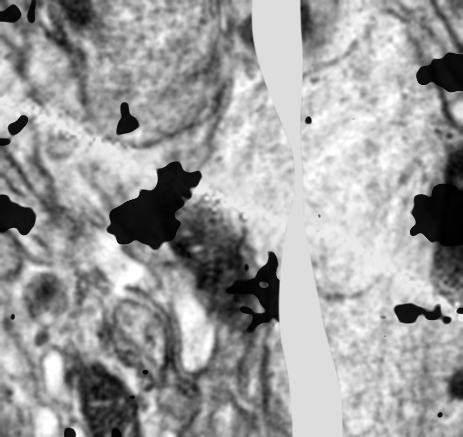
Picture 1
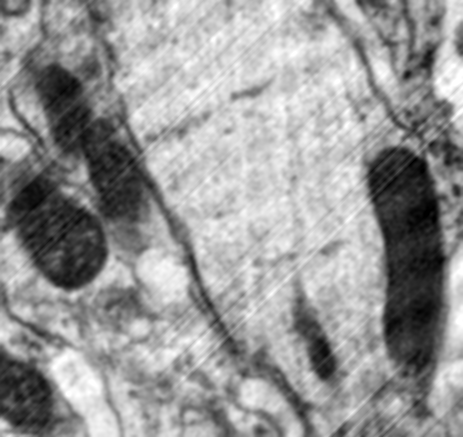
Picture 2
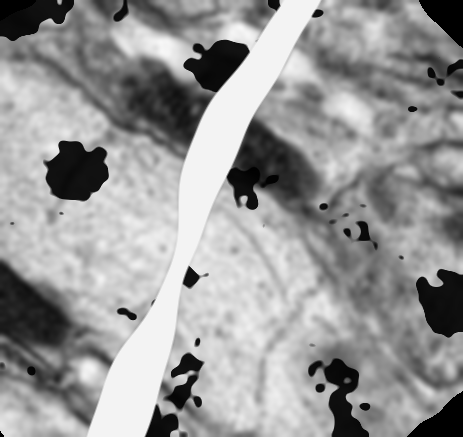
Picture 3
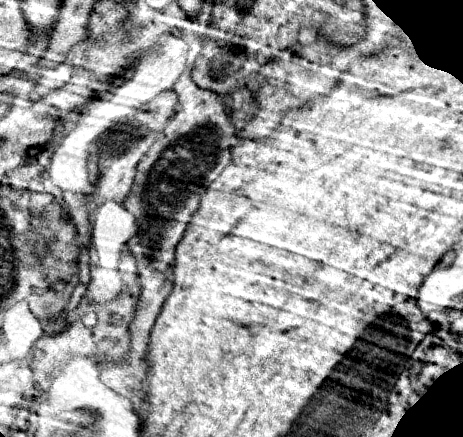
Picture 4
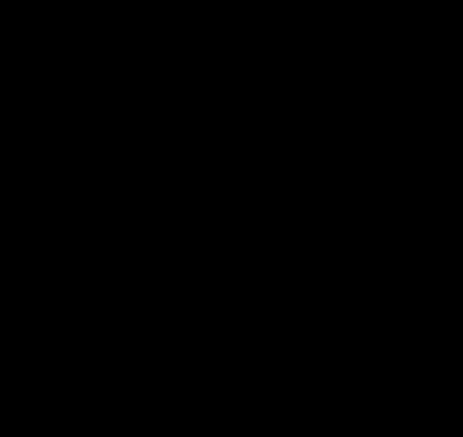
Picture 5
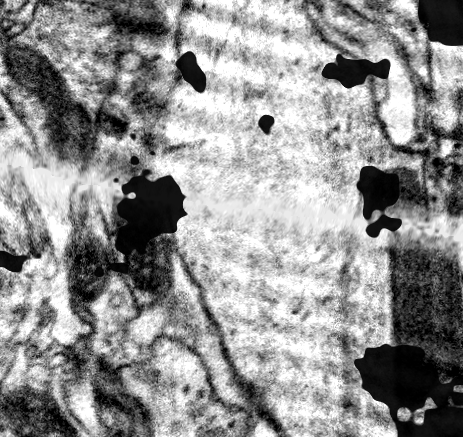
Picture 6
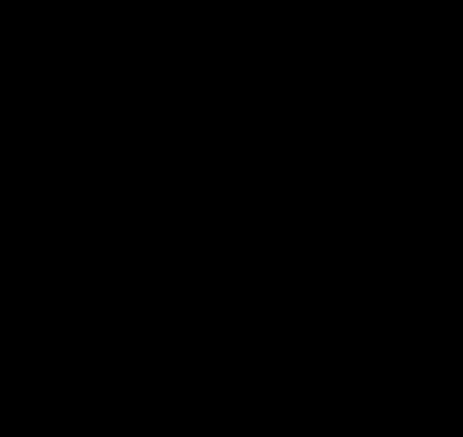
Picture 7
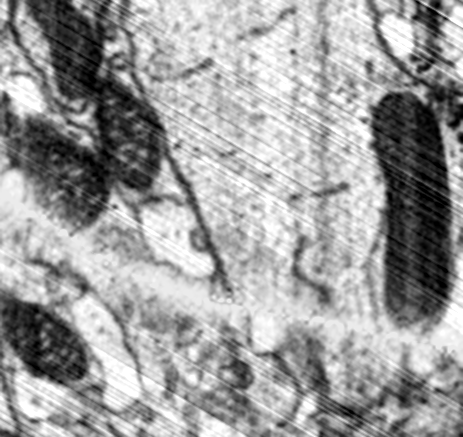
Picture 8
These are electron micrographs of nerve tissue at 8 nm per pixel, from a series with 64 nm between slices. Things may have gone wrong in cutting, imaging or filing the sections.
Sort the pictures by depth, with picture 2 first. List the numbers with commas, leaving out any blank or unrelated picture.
2, 8, 6, 4, 3, 1

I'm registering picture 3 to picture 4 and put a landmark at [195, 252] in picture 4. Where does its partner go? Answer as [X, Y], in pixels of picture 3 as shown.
[142, 152]

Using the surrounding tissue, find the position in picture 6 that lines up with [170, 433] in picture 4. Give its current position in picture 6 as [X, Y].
[307, 435]

